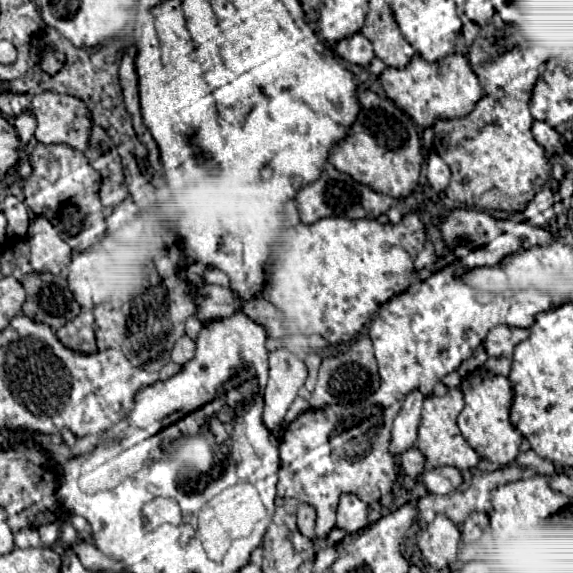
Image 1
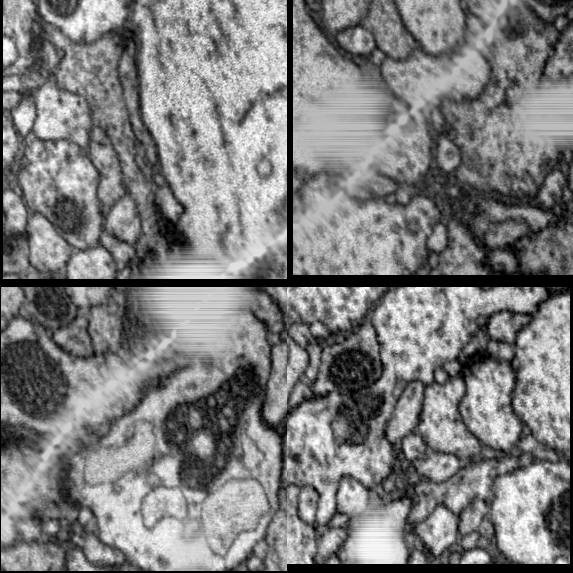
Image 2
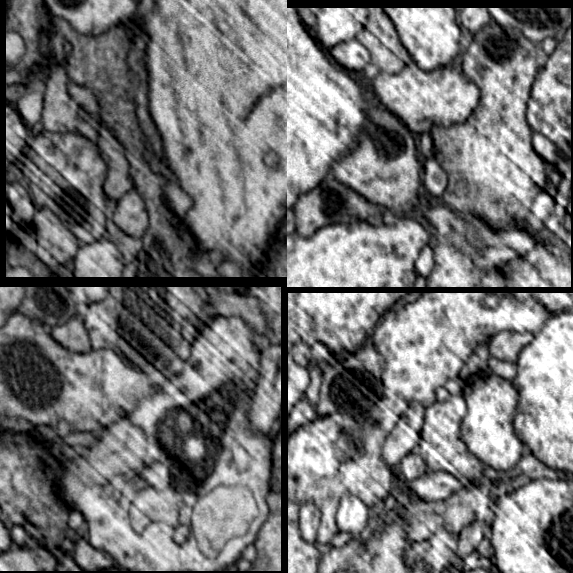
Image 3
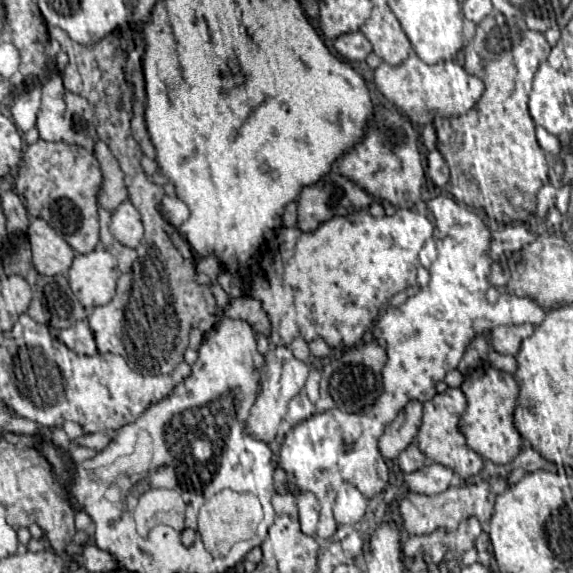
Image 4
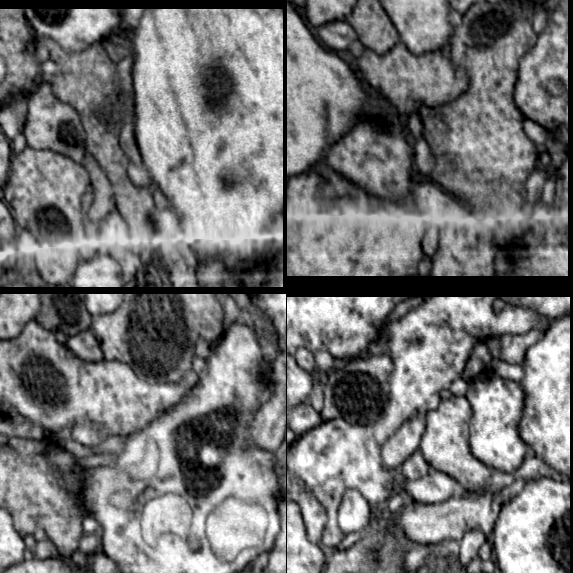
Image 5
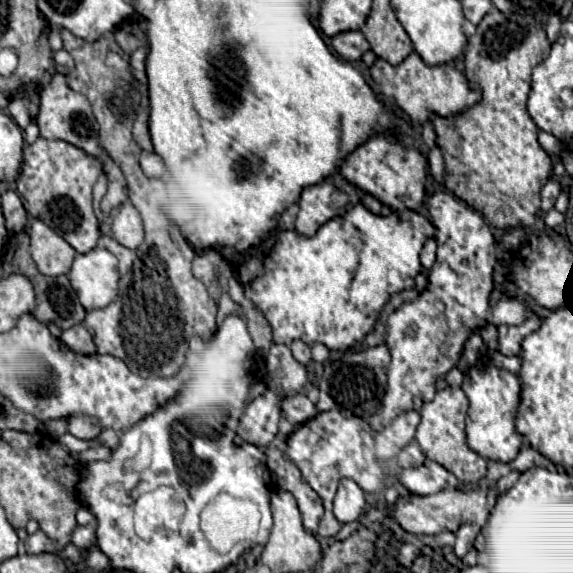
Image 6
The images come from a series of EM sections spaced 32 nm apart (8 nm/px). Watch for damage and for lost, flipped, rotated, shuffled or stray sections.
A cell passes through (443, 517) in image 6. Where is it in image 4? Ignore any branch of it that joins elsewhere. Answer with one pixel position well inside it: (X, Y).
(422, 514)

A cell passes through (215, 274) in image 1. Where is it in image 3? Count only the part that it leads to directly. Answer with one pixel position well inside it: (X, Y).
(231, 271)

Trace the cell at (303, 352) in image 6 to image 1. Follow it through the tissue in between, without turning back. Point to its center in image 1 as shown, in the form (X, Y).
(298, 344)

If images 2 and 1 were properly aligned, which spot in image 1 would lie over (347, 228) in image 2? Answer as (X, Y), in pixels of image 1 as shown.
(338, 245)

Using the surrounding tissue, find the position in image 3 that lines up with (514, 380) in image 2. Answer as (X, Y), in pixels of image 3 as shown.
(514, 399)

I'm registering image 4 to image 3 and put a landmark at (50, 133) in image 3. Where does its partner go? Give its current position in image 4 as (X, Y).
(45, 143)

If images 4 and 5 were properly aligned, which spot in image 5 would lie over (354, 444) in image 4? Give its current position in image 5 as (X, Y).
(358, 453)

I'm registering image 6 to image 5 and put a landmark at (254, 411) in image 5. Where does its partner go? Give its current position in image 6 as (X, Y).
(247, 404)

